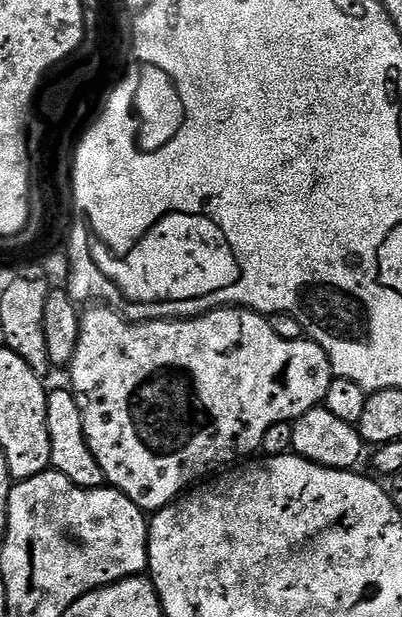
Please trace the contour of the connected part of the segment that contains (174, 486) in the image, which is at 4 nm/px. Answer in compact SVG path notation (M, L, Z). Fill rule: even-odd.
M97 303L86 309L89 310L81 313L79 347L75 349L72 363L67 366L70 381L68 384L81 408L87 447L91 447L91 455L95 455L99 467L103 467L106 482L123 495L127 495L127 499L131 499L131 503L135 503L142 511L162 509L164 505L177 500L182 493L196 486L202 479L216 474L222 467L229 467L242 459L252 458L260 450L263 435L267 435L267 431L271 431L275 423L284 421L292 423L307 411L318 408L324 402L329 384L335 378L333 364L329 362L329 357L321 345L308 339L292 341L275 335L275 327L271 327L269 317L255 313L252 309L226 307L212 309L199 317L182 317L164 321L130 321L129 318L121 316L116 308L105 303Z

